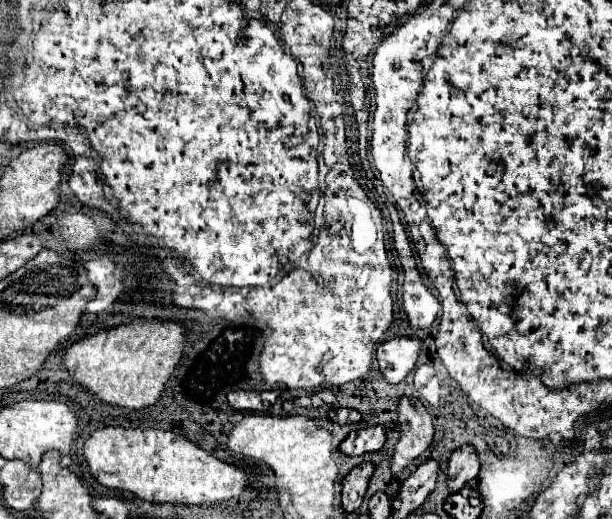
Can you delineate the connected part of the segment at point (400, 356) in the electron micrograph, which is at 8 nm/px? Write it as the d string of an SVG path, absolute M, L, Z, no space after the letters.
M396 336L378 344L376 358L380 372L390 384L402 382L416 366L422 350L422 340L416 336Z

